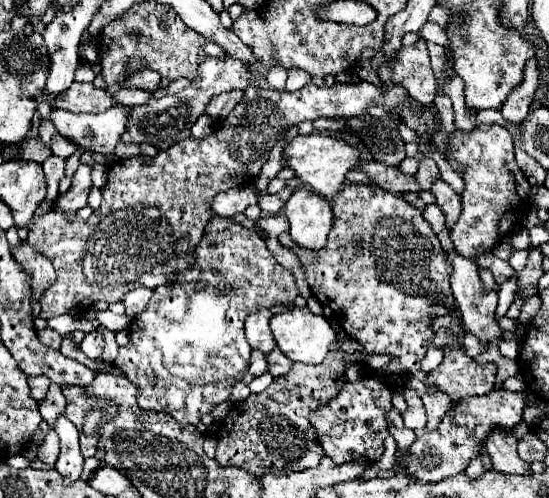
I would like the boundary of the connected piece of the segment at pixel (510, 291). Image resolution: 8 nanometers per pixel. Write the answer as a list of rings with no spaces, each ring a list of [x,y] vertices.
[[[505,282],[505,284],[499,288],[499,292],[497,292],[497,294],[499,294],[499,306],[497,306],[497,312],[495,312],[497,320],[501,320],[501,318],[507,314],[509,304],[513,302],[515,292],[517,292],[517,288],[515,288],[513,282]]]

